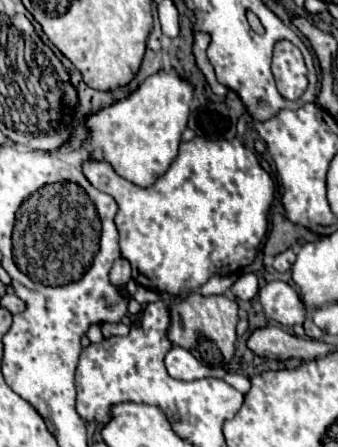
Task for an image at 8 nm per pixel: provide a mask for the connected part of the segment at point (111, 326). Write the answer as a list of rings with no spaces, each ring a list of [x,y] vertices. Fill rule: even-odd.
[[[102,323],[100,329],[106,339],[112,335],[128,335],[128,331],[130,331],[128,325],[124,325],[124,323]]]

